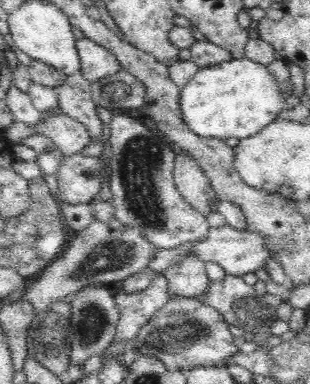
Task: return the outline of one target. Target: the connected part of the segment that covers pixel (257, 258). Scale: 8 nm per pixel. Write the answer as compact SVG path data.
M226 225L218 228L209 227L206 239L203 240L186 242L170 249L156 248L155 255L156 259L148 262L147 269L156 272L156 274L164 274L165 270L172 268L175 263L187 259L189 256L196 256L202 262L217 263L224 268L227 275L232 276L255 273L264 267L268 259L272 259L269 249L265 246L265 239L259 233L254 233L248 229L240 231Z

